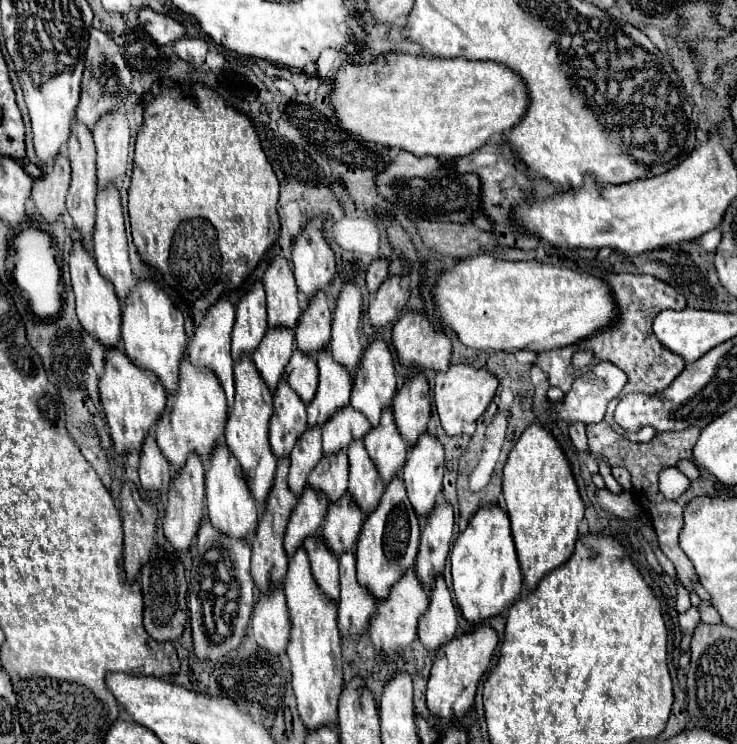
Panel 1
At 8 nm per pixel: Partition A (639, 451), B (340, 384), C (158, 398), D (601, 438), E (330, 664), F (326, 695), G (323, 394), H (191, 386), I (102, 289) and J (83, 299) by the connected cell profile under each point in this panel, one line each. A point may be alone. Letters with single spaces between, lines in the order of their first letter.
A D
B G
C
E F
H
I J

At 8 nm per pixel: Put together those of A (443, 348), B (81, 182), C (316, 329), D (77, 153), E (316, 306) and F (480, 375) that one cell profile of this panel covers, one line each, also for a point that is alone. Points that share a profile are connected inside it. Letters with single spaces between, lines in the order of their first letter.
A
B D
C E
F

